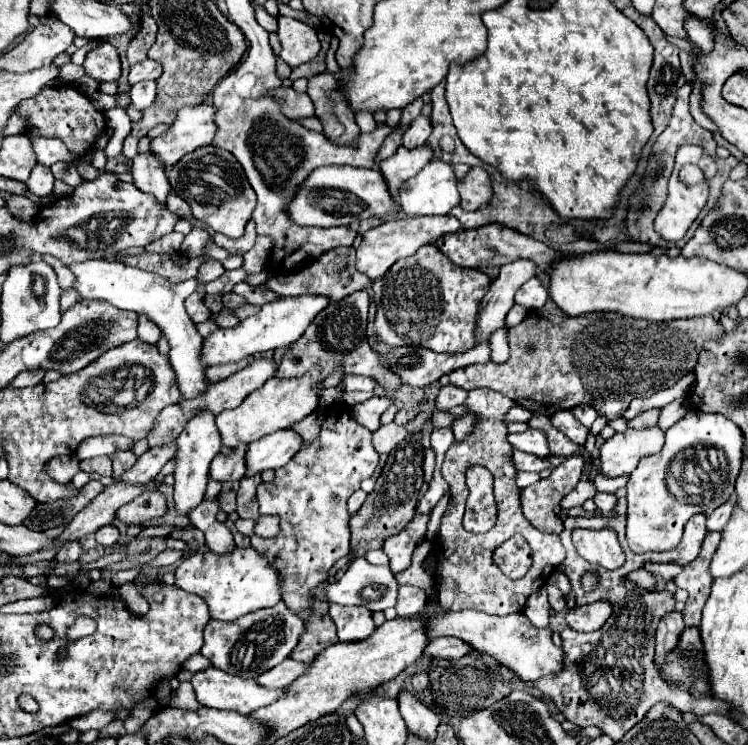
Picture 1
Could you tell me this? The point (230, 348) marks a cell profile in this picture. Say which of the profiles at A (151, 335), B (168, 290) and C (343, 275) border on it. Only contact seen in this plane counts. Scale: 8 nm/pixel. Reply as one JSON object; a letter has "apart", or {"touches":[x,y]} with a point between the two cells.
{"A":"apart","B":{"touches":[201,354]},"C":{"touches":[306,294]}}

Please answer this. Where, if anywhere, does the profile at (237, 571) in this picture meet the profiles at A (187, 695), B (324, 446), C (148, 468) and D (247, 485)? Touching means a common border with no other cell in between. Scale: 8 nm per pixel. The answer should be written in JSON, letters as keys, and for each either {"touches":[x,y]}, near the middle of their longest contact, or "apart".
{"A":"apart","B":{"touches":[272,565]},"C":"apart","D":"apart"}

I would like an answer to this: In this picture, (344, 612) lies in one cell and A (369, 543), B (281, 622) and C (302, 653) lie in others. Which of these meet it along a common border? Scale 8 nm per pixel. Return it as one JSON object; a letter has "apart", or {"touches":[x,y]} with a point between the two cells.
{"A":"apart","B":"apart","C":{"touches":[333,622]}}

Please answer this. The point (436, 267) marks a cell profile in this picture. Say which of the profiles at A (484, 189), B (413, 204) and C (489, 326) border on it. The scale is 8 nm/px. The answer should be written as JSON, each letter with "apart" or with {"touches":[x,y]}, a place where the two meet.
{"A":"apart","B":"apart","C":{"touches":[478,311]}}

